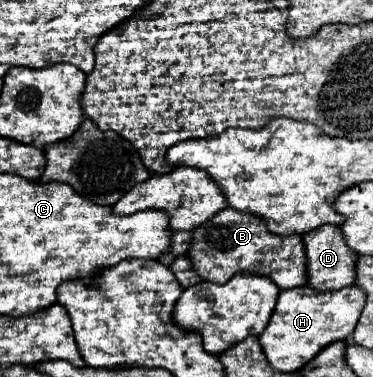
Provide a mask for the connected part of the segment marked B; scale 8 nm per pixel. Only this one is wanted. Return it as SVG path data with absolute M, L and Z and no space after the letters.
M224 208L212 220L200 224L200 228L190 230L192 242L188 258L194 272L202 280L224 284L234 274L260 274L278 284L278 288L296 288L306 284L306 264L304 264L304 244L300 236L276 236L266 230L262 218L238 212L234 208Z

